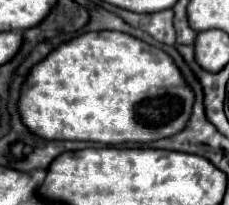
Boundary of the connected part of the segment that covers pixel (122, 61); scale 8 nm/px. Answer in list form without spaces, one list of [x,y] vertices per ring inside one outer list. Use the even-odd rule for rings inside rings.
[[[91,31],[61,43],[43,61],[31,67],[17,101],[21,121],[33,135],[43,139],[89,141],[103,145],[151,143],[175,135],[185,127],[191,107],[193,91],[183,81],[171,57],[119,31]]]

